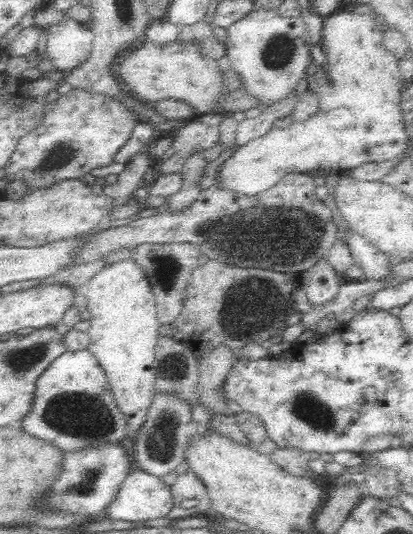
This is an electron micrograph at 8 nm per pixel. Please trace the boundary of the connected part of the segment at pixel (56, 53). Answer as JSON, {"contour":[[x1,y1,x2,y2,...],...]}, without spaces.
{"contour":[[68,18,49,27,45,53,58,71,68,72,90,57,92,30,83,22]]}

